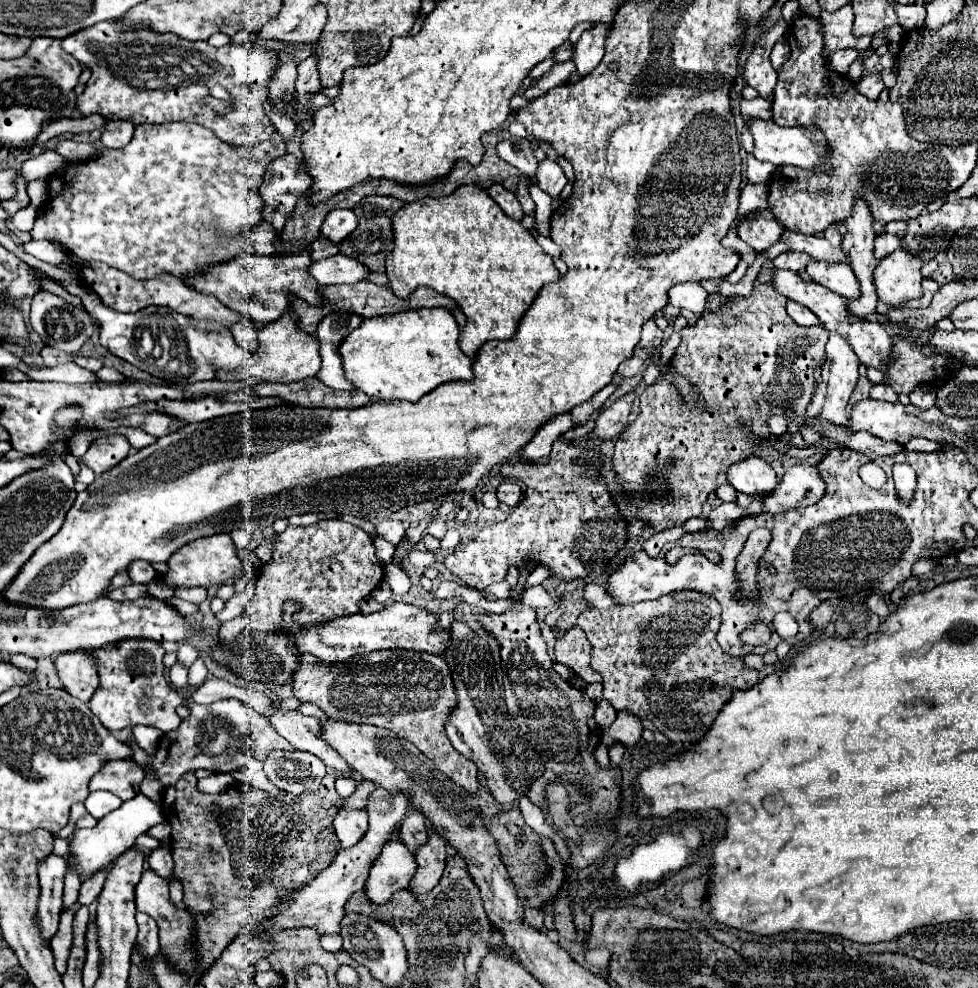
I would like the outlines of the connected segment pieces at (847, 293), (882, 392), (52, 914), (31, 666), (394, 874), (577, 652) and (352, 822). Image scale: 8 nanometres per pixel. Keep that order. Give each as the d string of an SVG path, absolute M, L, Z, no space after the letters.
M809 262L807 274L825 288L841 294L843 298L855 300L859 296L859 282L853 270L847 264L829 264L829 262Z
M875 384L871 388L871 394L869 394L873 400L883 400L883 402L897 402L897 392L893 392L893 388L889 384Z
M47 856L39 866L41 896L37 902L37 926L45 944L51 942L59 926L61 916L61 896L63 896L63 876L65 876L65 858Z
M17 654L11 657L10 662L24 671L34 671L37 667L37 660L29 658L23 654Z
M387 842L377 860L373 860L373 868L369 870L363 892L369 902L383 906L395 892L409 888L415 870L415 856L405 848L405 844Z
M569 626L555 644L555 660L569 666L585 682L601 682L601 676L591 668L591 644L581 628Z
M339 810L337 818L333 820L337 838L343 848L355 846L367 832L367 812L365 810Z

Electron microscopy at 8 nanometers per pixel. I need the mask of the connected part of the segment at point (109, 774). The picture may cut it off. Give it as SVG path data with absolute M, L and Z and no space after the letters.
M111 760L97 772L89 784L91 792L107 790L119 796L121 800L129 800L137 794L139 784L143 782L145 772L139 764L129 764L127 760Z

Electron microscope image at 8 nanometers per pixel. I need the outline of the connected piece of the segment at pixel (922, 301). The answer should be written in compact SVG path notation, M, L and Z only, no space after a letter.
M929 277L922 280L921 286L923 290L921 298L919 298L919 300L913 300L913 302L906 302L903 304L905 307L926 308L927 304L933 300L933 294L935 294L940 288L939 285Z

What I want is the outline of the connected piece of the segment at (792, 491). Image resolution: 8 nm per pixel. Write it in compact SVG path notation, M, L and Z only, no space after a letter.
M797 464L785 470L779 486L771 492L765 502L765 512L787 512L795 508L805 508L821 500L825 494L825 480L817 466Z

